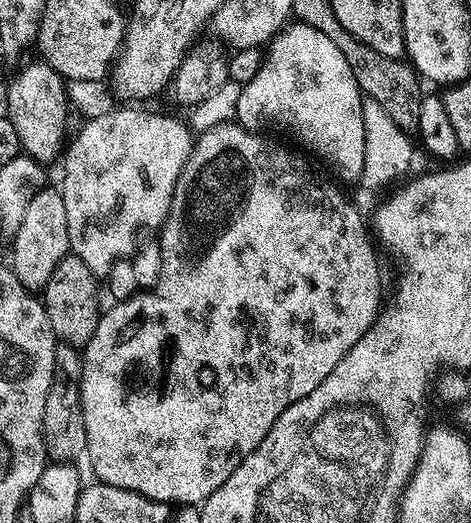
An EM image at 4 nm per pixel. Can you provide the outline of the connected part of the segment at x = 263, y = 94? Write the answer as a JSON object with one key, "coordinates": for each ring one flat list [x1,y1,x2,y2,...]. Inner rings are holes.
{"coordinates":[[300,21,287,25,269,43,268,55,256,76,239,90,242,91,234,102,237,125,249,132,279,130,295,138,307,150,307,155,315,154,336,177,354,183,361,179,364,172,364,95,356,84,356,76,352,76,352,68,348,68,348,60,344,60,344,52,340,52,340,48,336,48,324,32,305,26]]}

